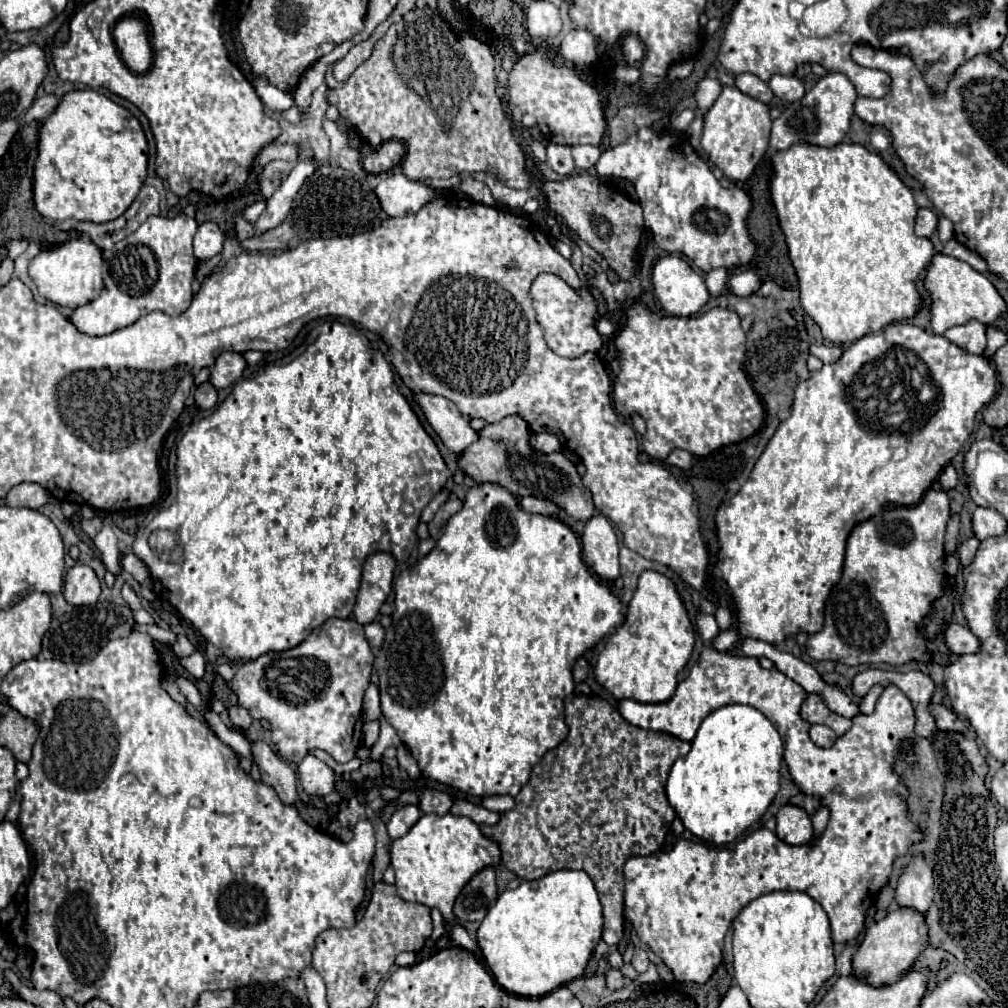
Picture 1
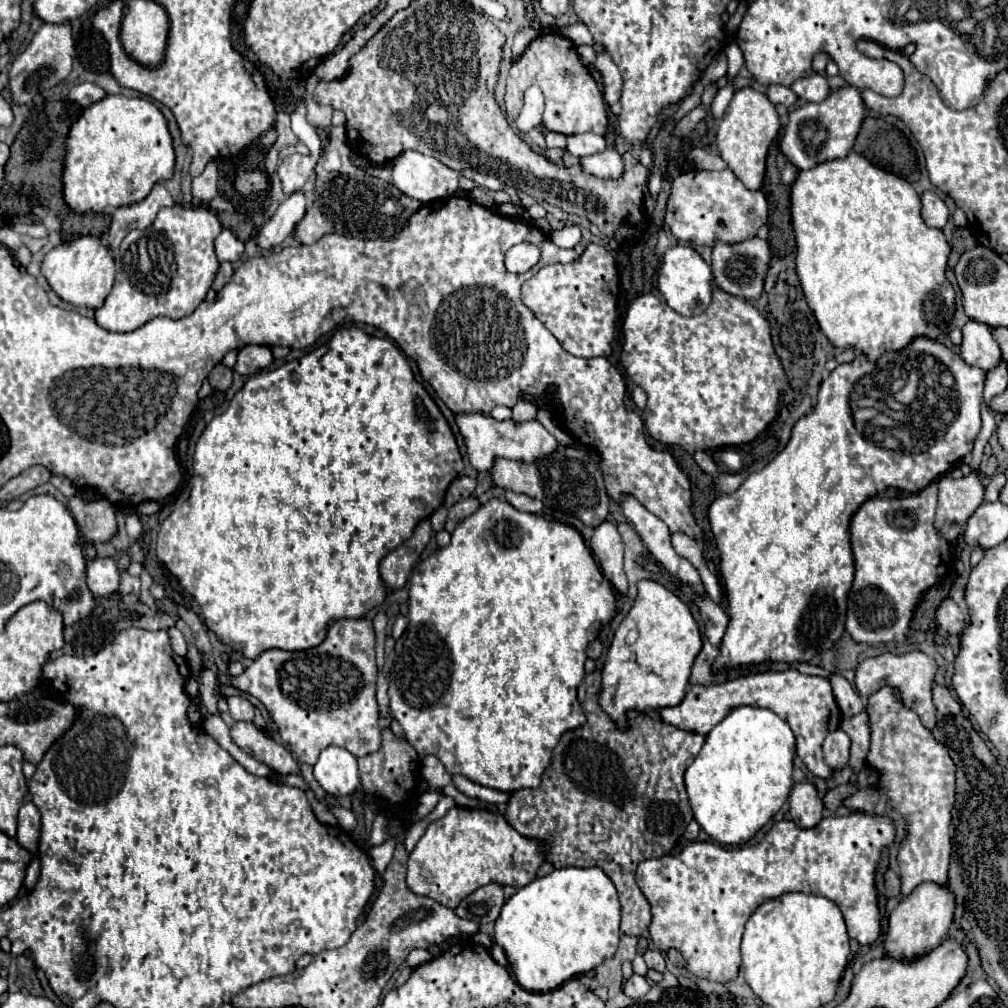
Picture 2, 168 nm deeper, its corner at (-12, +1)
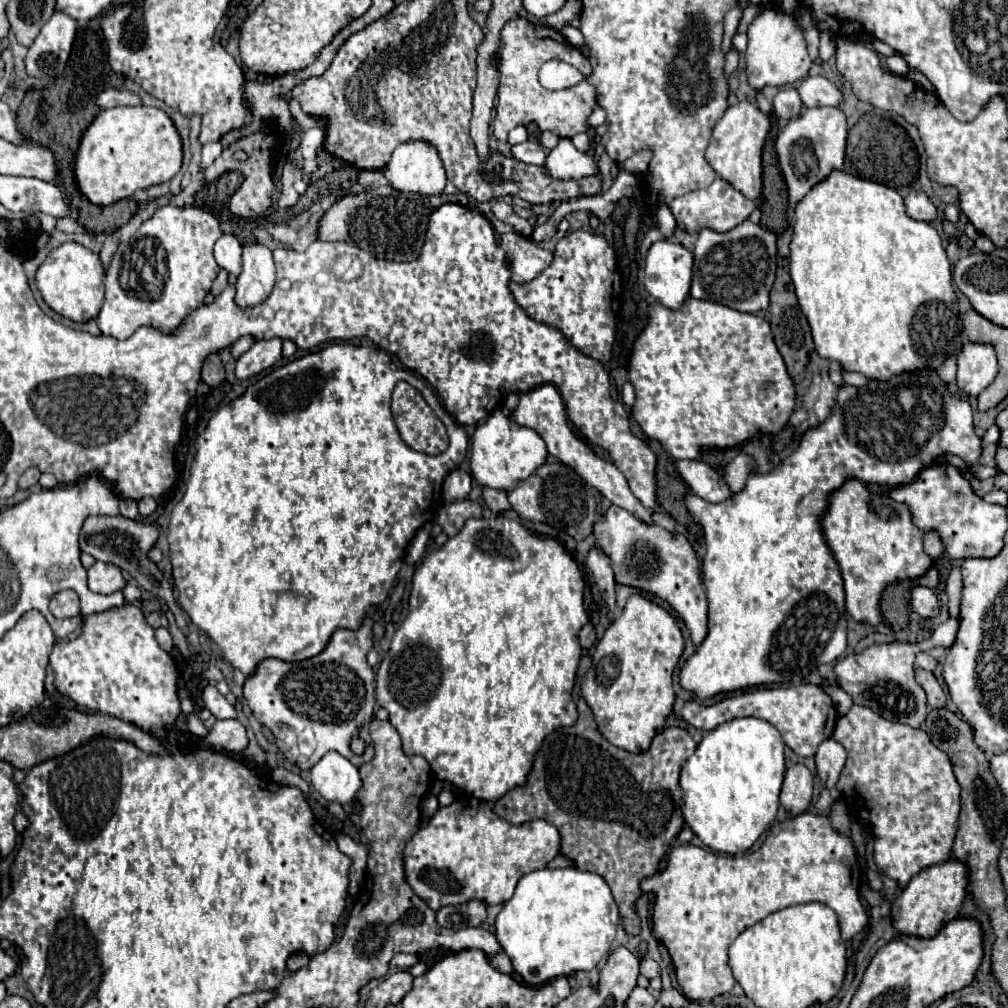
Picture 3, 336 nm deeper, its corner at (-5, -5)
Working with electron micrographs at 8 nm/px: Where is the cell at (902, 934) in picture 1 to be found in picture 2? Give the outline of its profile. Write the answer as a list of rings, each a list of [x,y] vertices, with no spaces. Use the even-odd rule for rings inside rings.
[[[931,881],[919,885],[909,893],[889,915],[889,933],[885,939],[885,949],[889,957],[895,959],[915,959],[921,953],[935,949],[947,935],[955,913],[955,893],[945,885],[935,885]]]

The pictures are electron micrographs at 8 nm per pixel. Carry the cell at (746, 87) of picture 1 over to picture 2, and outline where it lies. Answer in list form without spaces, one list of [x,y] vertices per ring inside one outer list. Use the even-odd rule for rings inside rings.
[[[769,85],[767,87],[767,97],[777,105],[785,105],[785,107],[793,107],[797,103],[797,95],[789,89],[789,87],[783,87],[783,85]]]

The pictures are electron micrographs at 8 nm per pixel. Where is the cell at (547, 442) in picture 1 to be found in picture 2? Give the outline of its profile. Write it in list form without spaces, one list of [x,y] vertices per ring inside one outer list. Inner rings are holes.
[[[455,415],[461,435],[465,437],[469,461],[477,471],[491,471],[495,459],[513,459],[513,461],[537,461],[545,455],[551,455],[557,449],[557,439],[539,423],[539,421],[523,421],[515,423],[513,419],[497,421],[491,415]]]

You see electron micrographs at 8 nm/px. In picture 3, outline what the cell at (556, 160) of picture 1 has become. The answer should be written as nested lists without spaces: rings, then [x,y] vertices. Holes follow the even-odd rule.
[[[524,141],[512,147],[512,155],[522,161],[522,163],[530,163],[530,165],[544,165],[546,163],[546,153],[542,149],[540,143],[536,141]]]

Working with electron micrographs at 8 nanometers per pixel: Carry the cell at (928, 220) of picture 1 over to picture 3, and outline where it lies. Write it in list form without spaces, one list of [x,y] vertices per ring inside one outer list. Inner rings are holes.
[[[910,191],[910,195],[904,199],[904,203],[906,203],[908,217],[912,217],[916,221],[930,223],[930,221],[934,221],[938,217],[938,211],[936,211],[934,203],[922,191]]]

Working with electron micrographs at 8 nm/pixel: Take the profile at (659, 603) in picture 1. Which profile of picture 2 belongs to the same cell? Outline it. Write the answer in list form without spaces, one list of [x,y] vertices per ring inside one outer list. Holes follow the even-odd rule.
[[[645,579],[645,581],[639,581],[637,587],[639,587],[637,599],[635,599],[631,611],[619,623],[619,627],[617,627],[617,631],[613,635],[613,643],[611,643],[611,647],[607,651],[603,671],[601,671],[599,705],[617,723],[619,729],[625,727],[625,715],[629,711],[649,713],[649,711],[655,711],[655,709],[679,705],[683,701],[683,697],[685,697],[687,687],[689,687],[691,665],[693,665],[697,653],[701,651],[699,627],[697,627],[689,607],[675,593],[665,589],[661,583]],[[631,633],[635,633],[635,641],[629,645],[627,637]]]

